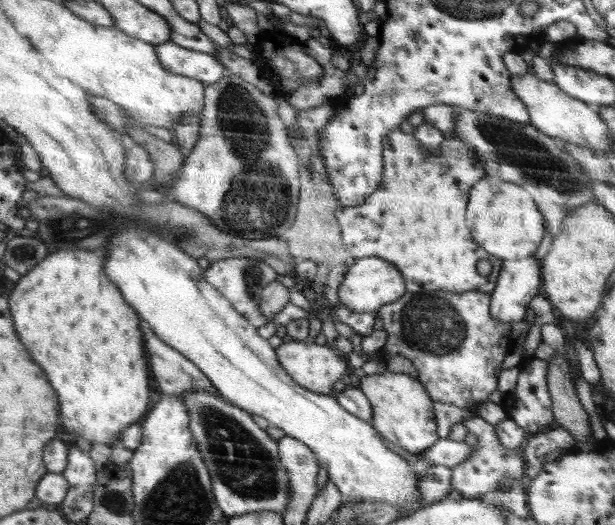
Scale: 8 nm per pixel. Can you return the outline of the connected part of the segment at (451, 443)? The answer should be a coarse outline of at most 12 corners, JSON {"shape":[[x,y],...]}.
{"shape":[[449,437],[414,452],[431,465],[452,468],[469,459],[477,445]]}

